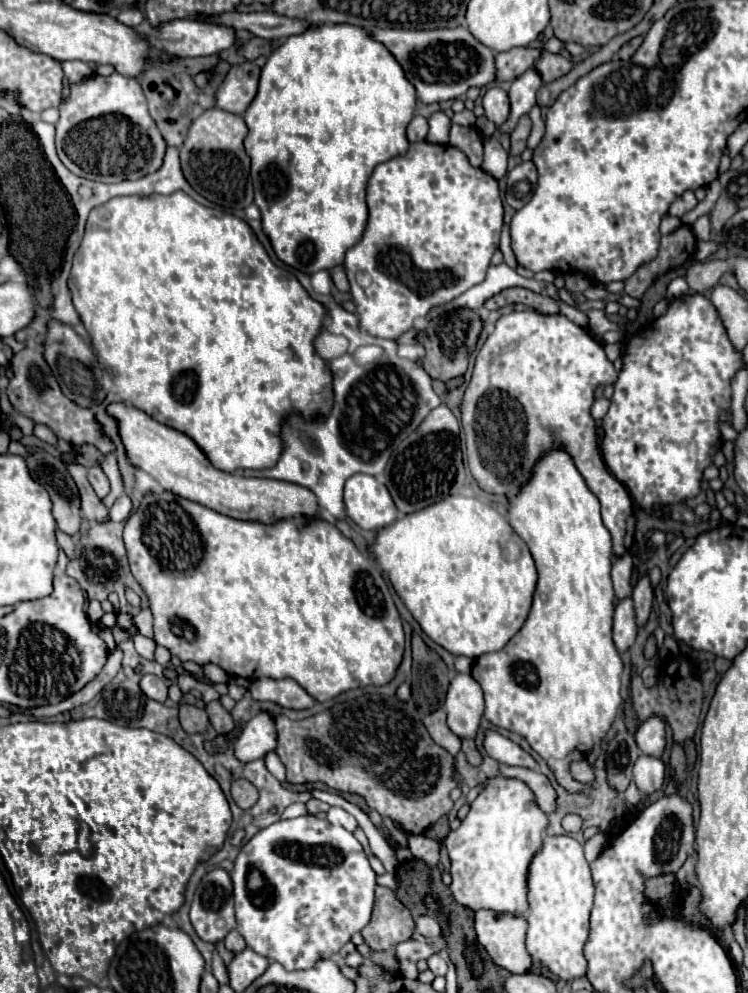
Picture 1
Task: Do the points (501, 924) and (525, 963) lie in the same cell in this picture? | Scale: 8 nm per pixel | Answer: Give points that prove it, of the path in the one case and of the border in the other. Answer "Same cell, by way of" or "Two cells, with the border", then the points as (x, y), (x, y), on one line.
Same cell, by way of (509, 942)

